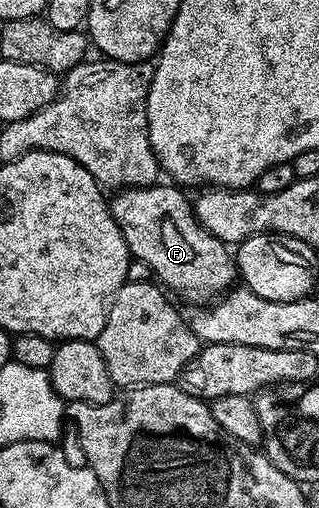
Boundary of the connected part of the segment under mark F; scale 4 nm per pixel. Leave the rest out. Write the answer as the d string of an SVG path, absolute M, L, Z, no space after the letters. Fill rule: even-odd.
M164 183L117 191L110 200L112 217L118 222L118 230L122 230L122 238L126 238L129 253L146 262L146 266L152 268L153 277L169 293L200 300L196 302L211 301L237 283L238 269L233 253L229 245L214 238L214 234L199 224L193 201L187 200L175 183Z

